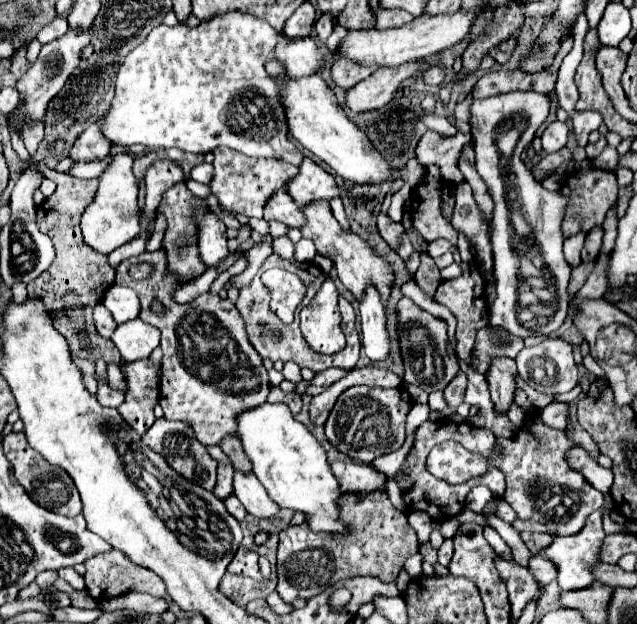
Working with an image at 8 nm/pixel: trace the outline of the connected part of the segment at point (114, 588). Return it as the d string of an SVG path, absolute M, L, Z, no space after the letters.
M105 552L105 556L93 556L93 560L85 562L85 584L87 584L87 592L95 602L103 602L115 596L123 596L127 592L147 592L151 596L157 598L167 598L167 590L165 584L159 576L155 576L153 572L149 572L147 568L139 568L137 564L133 564L131 560L127 560L127 556L123 552Z

